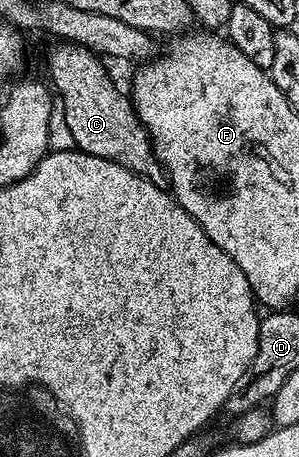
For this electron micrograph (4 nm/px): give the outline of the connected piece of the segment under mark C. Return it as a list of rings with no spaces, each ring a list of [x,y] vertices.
[[[55,44],[47,54],[47,74],[54,93],[63,103],[63,118],[73,132],[78,149],[86,154],[113,158],[117,164],[137,172],[153,184],[166,187],[169,179],[151,149],[151,137],[135,115],[135,105],[126,93],[115,87],[107,75],[104,59],[78,44]]]

